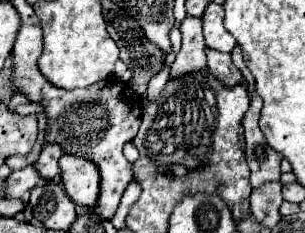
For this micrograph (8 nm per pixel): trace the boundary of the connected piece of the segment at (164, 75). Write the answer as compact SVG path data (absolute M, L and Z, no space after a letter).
M163 67L161 69L161 73L157 73L151 81L149 81L149 89L147 89L147 97L143 99L143 103L147 103L147 101L153 101L153 99L157 99L157 95L161 93L161 89L165 87L165 81L169 79L169 67Z

